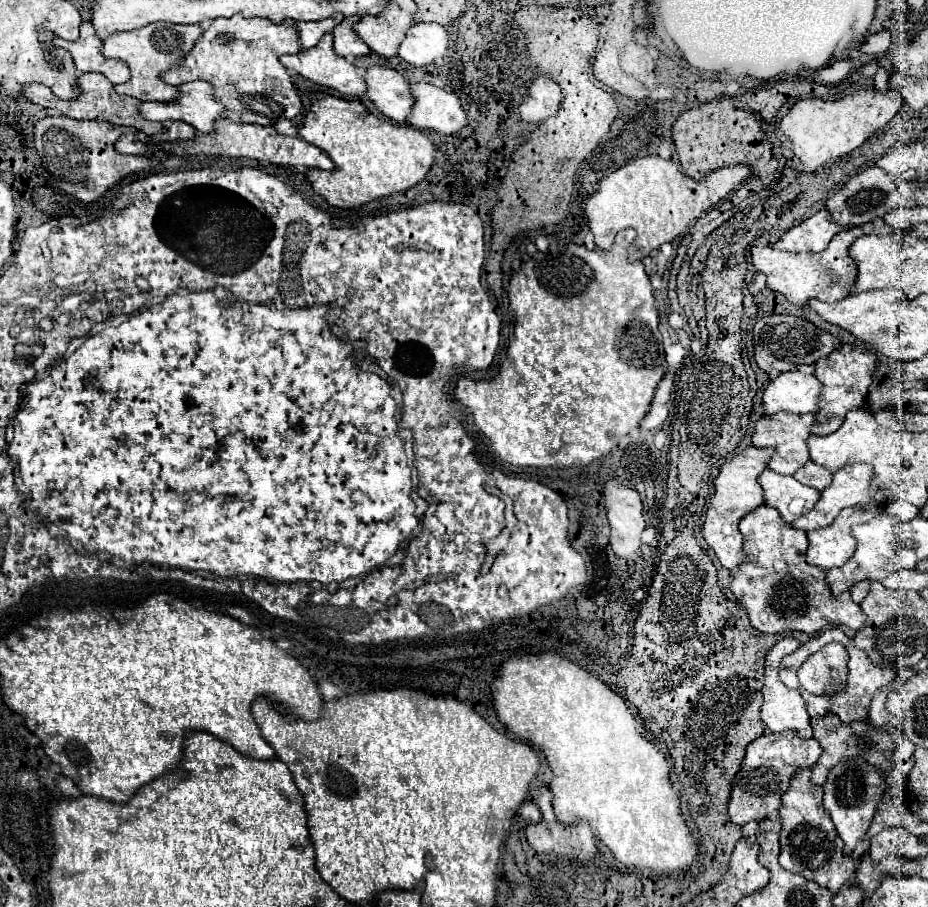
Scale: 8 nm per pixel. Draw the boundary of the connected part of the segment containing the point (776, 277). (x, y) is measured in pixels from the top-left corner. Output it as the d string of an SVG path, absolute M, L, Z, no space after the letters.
M877 218L877 220L871 220L863 226L839 232L821 254L793 254L793 252L775 250L771 246L753 246L751 248L751 262L759 272L763 272L767 276L767 286L771 290L783 294L793 304L807 304L811 298L819 298L825 302L837 302L843 296L849 296L855 282L857 282L857 264L849 256L849 246L865 234L889 236L889 234L898 231L899 236L902 236L901 230L894 230L887 226L881 218Z

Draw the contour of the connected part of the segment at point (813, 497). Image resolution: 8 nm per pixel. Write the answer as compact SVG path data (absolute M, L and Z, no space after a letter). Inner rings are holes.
M765 470L759 476L759 484L765 492L765 504L779 510L781 518L793 524L799 516L807 514L819 500L821 492L817 488L797 482L793 476L783 476L773 470Z

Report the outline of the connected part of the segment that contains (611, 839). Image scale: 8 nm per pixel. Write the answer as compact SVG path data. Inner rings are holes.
M522 654L509 658L491 686L499 720L509 732L543 750L555 774L549 790L553 792L553 810L561 824L573 826L581 820L595 820L599 840L613 852L617 862L629 868L673 876L697 862L699 846L681 814L681 796L669 778L667 760L659 748L635 728L637 720L621 696L557 654Z

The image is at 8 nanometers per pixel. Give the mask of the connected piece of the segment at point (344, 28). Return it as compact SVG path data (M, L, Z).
M357 16L345 18L345 20L333 30L333 36L335 36L333 48L335 48L335 52L337 52L339 56L343 56L343 58L347 58L347 56L365 56L365 54L371 52L369 46L367 46L367 44L355 34L355 30L353 30L353 26L355 26L359 20L361 20L361 18L357 18Z

